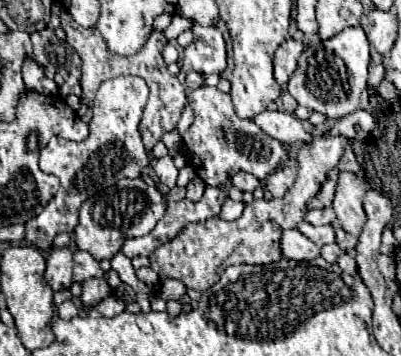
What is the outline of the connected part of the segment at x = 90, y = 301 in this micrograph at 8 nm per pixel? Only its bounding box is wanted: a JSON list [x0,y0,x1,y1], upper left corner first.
[81,279,113,309]

